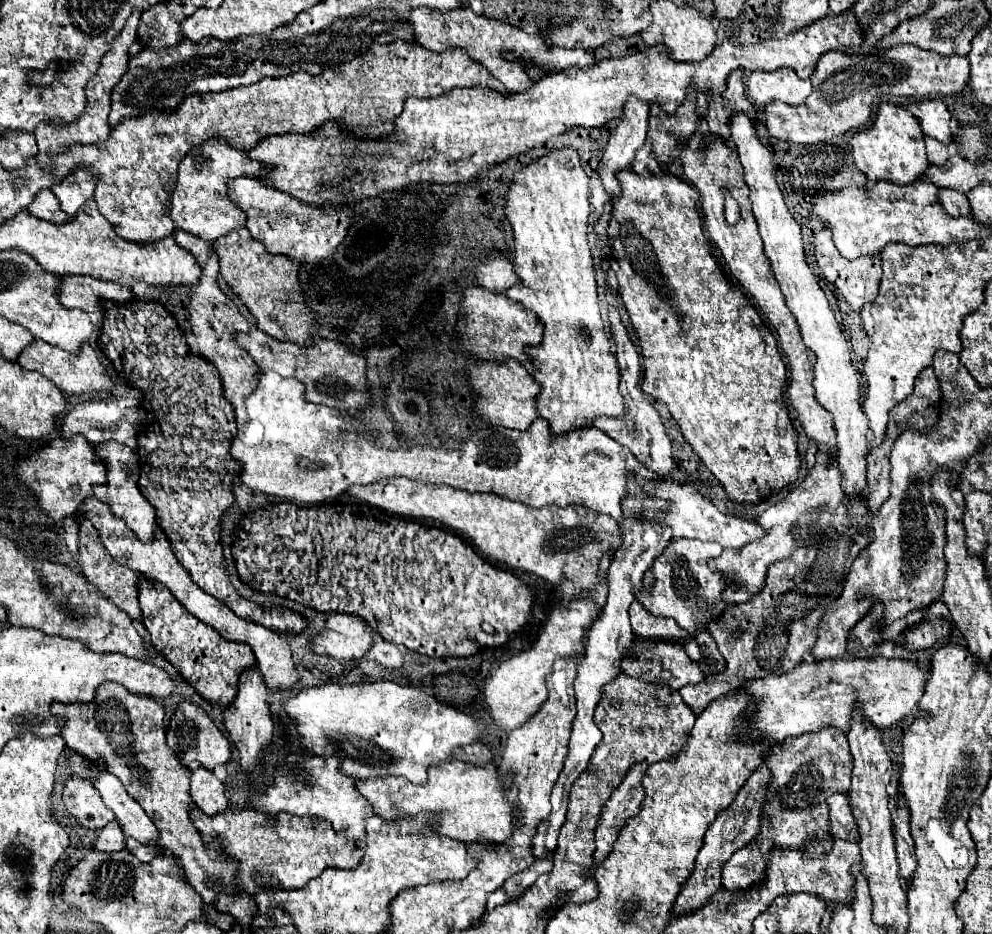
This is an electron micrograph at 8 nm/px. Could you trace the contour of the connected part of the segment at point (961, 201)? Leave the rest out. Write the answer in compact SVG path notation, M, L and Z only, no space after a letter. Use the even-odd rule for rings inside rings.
M941 188L939 202L941 202L941 206L945 206L945 210L947 210L953 218L971 212L971 206L969 206L969 202L967 202L967 196L961 194L961 192L957 192L957 190Z

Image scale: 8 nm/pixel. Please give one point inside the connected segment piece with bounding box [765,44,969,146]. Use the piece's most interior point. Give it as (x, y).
(845, 87)

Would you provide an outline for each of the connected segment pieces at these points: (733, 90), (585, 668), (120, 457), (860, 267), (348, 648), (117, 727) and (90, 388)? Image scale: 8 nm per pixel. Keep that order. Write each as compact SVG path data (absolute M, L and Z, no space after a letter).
M729 82L725 94L711 96L707 100L707 110L703 118L709 124L709 130L713 134L721 134L721 138L729 138L729 118L733 112L747 112L751 118L755 118L755 108L747 100L743 84Z
M629 478L629 498L625 502L625 518L619 522L621 546L617 548L615 558L611 562L611 568L607 572L609 574L607 576L609 578L607 580L609 582L609 598L607 598L607 604L603 608L601 618L593 624L593 628L589 632L585 658L583 658L583 662L577 668L577 678L575 678L577 716L573 720L573 732L571 732L571 740L569 740L569 754L567 754L567 760L565 760L563 770L559 774L559 780L553 786L553 792L551 792L551 814L537 828L537 834L533 836L533 858L535 860L547 858L557 848L559 830L565 824L569 790L571 790L573 782L579 778L579 774L587 768L589 758L591 758L597 742L601 742L601 730L593 722L595 706L601 700L603 686L607 682L611 682L617 674L621 674L621 660L623 660L623 654L625 654L625 646L629 646L631 640L633 640L633 630L631 630L631 624L629 624L629 606L635 600L635 594L643 588L643 574L645 574L645 570L667 548L669 536L671 536L669 532L663 532L663 528L659 524L641 522L641 510L649 508L651 504L653 502L645 498L645 494L637 486L637 482L633 482L633 478Z
M99 442L95 444L95 454L101 458L101 462L105 462L107 466L107 482L105 484L97 484L93 486L95 496L105 502L113 514L121 520L125 520L125 524L129 526L129 530L141 540L141 542L153 542L153 530L155 530L155 510L153 506L143 498L143 494L139 492L137 486L137 470L139 470L139 458L137 454L127 448L121 442Z
M821 230L815 236L815 258L823 276L843 294L843 298L849 302L849 306L855 312L859 312L867 302L873 302L873 298L877 296L877 286L879 286L879 256L861 256L857 260L847 260L837 252L831 240L831 232Z
M327 614L325 630L311 638L309 650L337 660L361 658L371 648L371 636L371 628L359 616Z
M103 682L95 692L93 702L53 702L53 714L55 712L67 718L65 728L61 730L67 746L89 758L105 758L107 770L123 782L125 790L141 804L159 828L161 846L181 858L187 880L197 894L205 896L205 878L217 876L227 884L231 882L237 862L225 856L217 842L203 846L201 836L189 818L193 806L189 796L189 770L179 764L165 744L165 710L157 700L131 694L121 684Z
M35 340L29 344L29 348L25 348L19 358L17 364L25 370L35 370L39 374L43 374L45 378L49 378L59 390L63 390L65 394L81 394L81 392L103 392L103 390L113 390L113 382L111 376L107 374L105 366L97 360L97 352L85 344L81 346L79 354L69 354L57 346L51 346L47 342Z

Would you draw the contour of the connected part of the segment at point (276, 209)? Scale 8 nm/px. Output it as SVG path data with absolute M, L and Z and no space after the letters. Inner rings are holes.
M247 176L229 180L227 194L229 200L235 202L247 214L245 226L251 232L253 240L267 246L269 254L283 254L299 262L325 260L343 242L343 238L347 236L347 228L351 226L349 218L353 214L349 208L341 208L329 214Z

